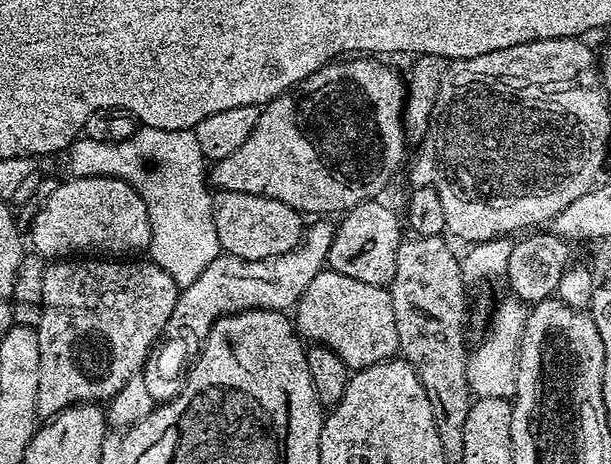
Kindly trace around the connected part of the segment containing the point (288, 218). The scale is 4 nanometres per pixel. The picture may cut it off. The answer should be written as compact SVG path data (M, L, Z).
M222 189L213 196L212 210L221 250L231 257L241 257L247 261L286 255L300 244L306 228L305 218L297 209L286 207L286 203L262 195L246 195Z

